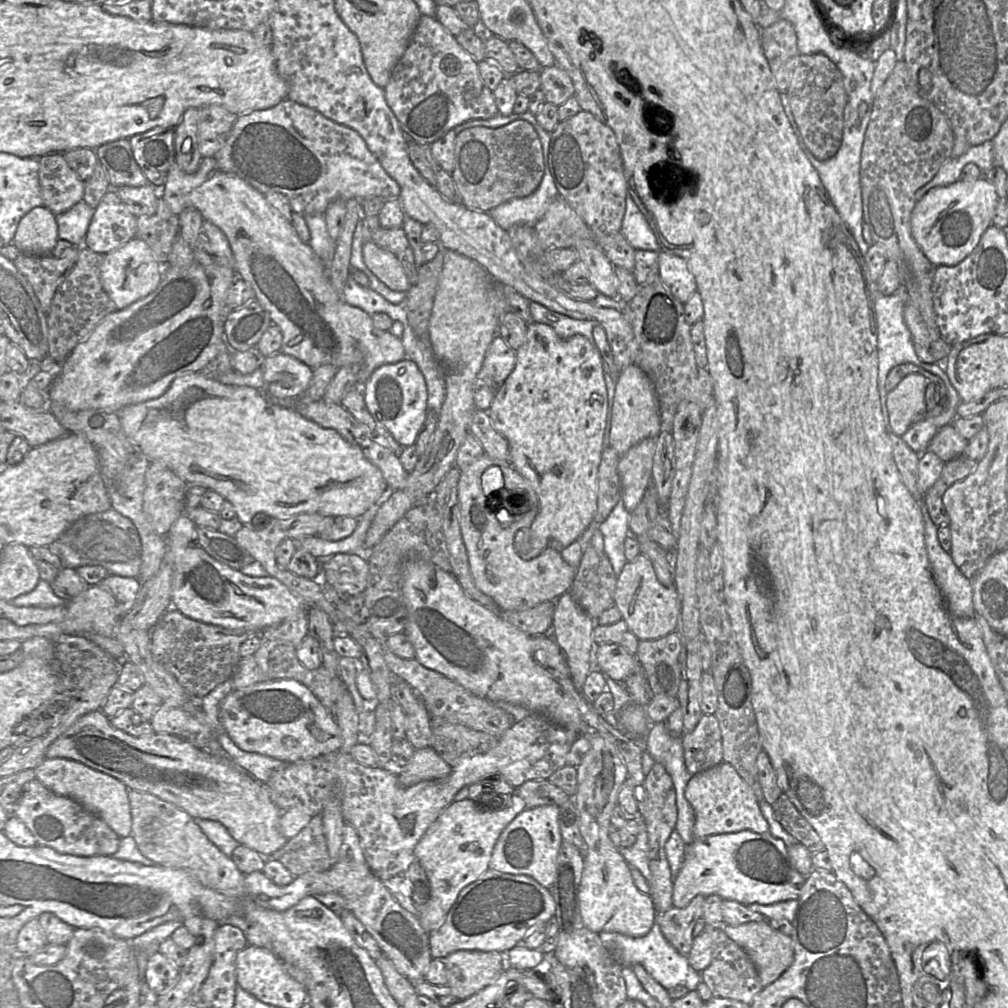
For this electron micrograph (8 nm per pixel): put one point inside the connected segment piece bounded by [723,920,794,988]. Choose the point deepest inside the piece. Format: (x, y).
(772, 952)

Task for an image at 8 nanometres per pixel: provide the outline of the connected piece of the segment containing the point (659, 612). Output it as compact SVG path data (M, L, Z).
M640 553L633 561L628 561L621 573L617 576L614 593L614 605L621 613L629 630L639 640L654 640L668 635L676 630L680 614L680 601L675 586L662 585L655 574L652 562L644 554Z

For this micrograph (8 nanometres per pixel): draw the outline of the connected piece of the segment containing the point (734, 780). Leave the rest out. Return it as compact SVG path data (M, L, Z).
M729 763L720 764L693 775L685 788L685 797L695 811L694 839L706 836L751 830L756 833L769 831L769 824L761 813L759 801L752 788Z

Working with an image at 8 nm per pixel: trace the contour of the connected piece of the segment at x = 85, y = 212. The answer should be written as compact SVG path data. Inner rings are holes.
M80 201L68 211L56 215L58 239L66 240L75 247L84 247L84 239L95 209Z

